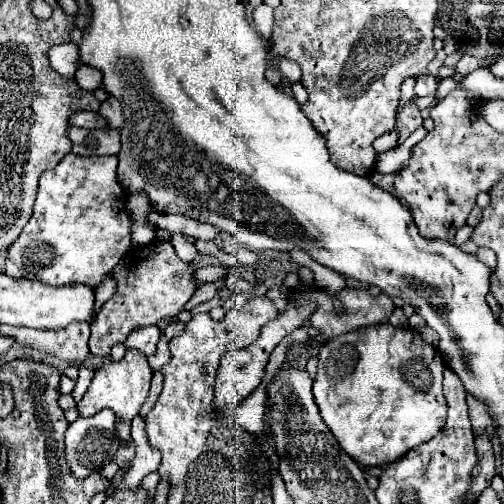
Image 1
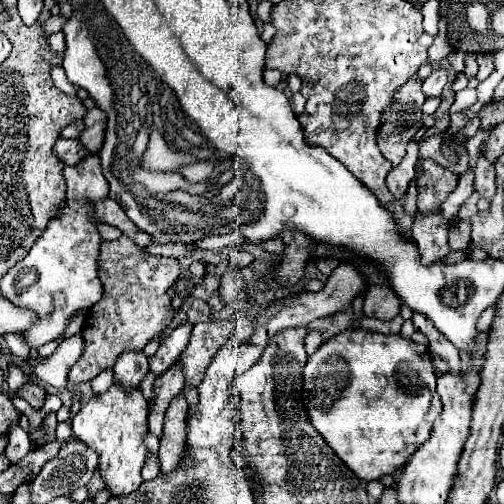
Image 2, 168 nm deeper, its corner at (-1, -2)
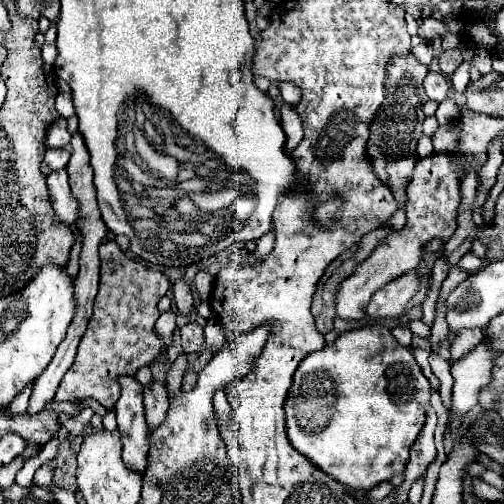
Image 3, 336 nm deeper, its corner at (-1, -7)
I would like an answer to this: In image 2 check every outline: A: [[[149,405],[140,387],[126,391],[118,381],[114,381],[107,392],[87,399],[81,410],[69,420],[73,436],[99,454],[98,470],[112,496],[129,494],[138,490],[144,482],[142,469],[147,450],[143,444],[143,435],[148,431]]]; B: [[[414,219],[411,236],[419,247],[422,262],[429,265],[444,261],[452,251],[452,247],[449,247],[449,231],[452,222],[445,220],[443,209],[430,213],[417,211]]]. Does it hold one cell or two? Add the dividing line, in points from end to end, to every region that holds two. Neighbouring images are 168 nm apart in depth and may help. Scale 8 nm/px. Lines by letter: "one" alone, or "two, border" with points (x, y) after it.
A: one
B: one

